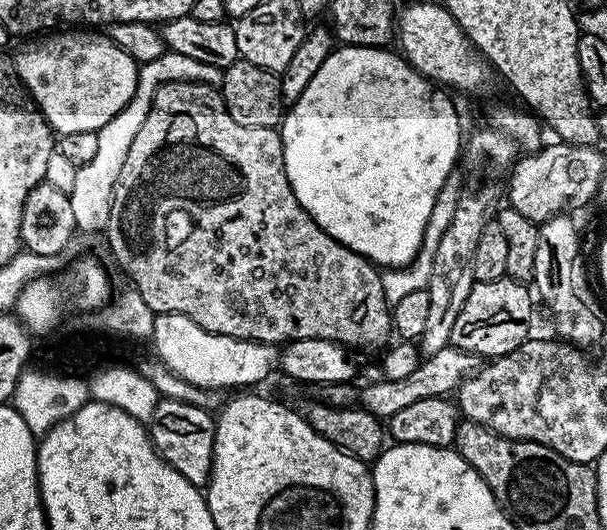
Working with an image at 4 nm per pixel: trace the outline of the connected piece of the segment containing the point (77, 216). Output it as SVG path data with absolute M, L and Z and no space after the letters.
M165 52L156 60L150 60L139 67L136 76L136 91L124 110L114 116L101 130L96 131L98 148L93 158L85 166L77 166L74 176L74 188L68 191L70 208L74 211L74 224L77 231L92 234L95 230L107 231L110 220L110 204L114 196L114 180L118 180L118 171L122 168L122 160L126 160L126 152L152 107L158 88L166 82L203 82L216 84L221 81L222 70L219 66L202 64L198 60L190 60L188 56Z

